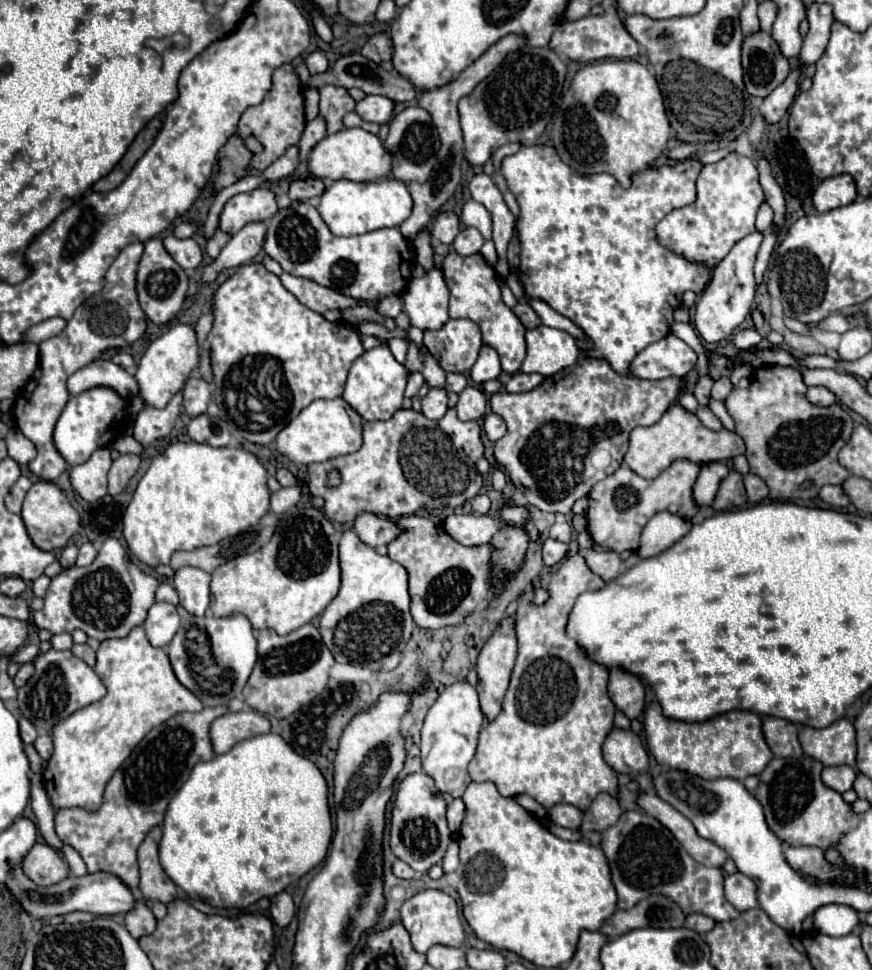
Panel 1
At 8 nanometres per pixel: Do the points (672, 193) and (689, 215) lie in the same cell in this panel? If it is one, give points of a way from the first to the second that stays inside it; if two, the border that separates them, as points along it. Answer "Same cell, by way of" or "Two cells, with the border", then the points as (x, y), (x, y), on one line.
Two cells, with the border (703, 168), (696, 182), (697, 192), (694, 202), (672, 210), (667, 216), (664, 216), (656, 226), (656, 237)

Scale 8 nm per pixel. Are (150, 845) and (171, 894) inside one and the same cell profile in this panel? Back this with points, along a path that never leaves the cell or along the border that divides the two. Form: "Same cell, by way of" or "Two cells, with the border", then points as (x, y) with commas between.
Same cell, by way of (163, 889)

